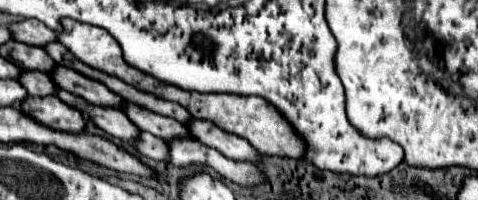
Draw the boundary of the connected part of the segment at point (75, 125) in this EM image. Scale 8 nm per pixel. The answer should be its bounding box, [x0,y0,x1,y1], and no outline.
[20,96,84,134]

